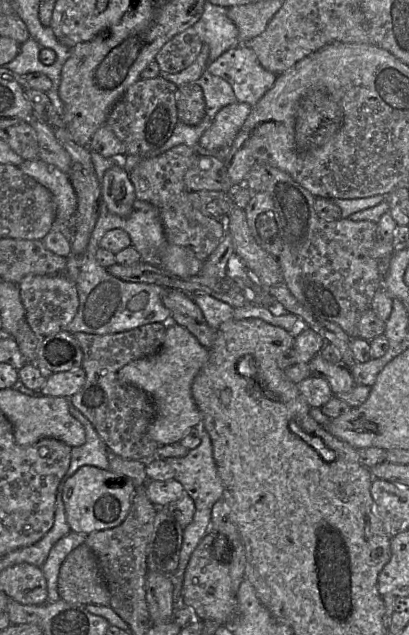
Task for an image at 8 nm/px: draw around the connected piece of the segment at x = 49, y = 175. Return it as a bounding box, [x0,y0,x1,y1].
[19,159,77,224]

